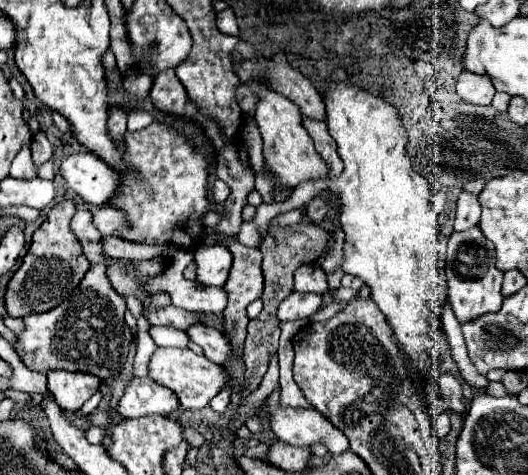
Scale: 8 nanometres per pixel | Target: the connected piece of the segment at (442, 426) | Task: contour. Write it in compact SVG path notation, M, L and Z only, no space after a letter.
M438 413L434 419L432 419L432 429L434 429L434 435L440 439L444 437L448 431L450 431L450 419L446 413Z

